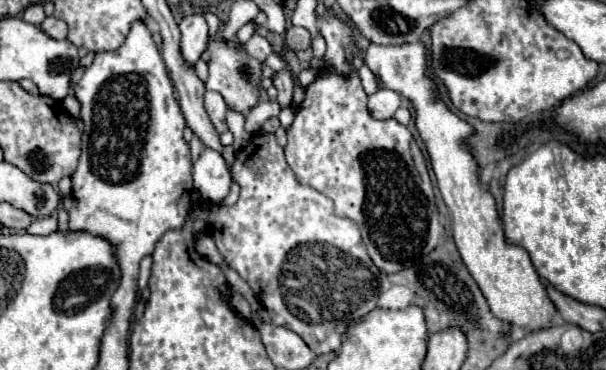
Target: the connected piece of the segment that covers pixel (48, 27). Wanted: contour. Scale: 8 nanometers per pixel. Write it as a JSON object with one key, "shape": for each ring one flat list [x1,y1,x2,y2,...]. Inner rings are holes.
{"shape":[[46,17,46,19,40,23,40,29,42,29,48,37,54,37,54,39,58,39,58,41,62,41,62,39,66,37,66,33,68,33,66,23,60,21,60,19,56,19,56,17]]}

